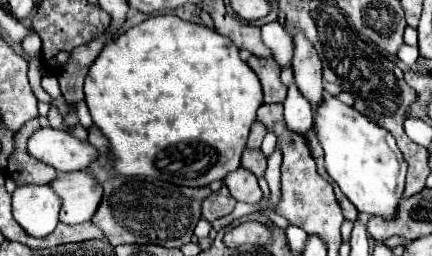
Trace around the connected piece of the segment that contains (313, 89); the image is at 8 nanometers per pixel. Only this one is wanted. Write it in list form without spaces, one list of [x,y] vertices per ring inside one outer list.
[[[294,33],[294,43],[296,43],[296,55],[294,55],[294,79],[304,97],[316,107],[322,99],[322,63],[320,57],[310,43],[310,39],[302,33]]]

